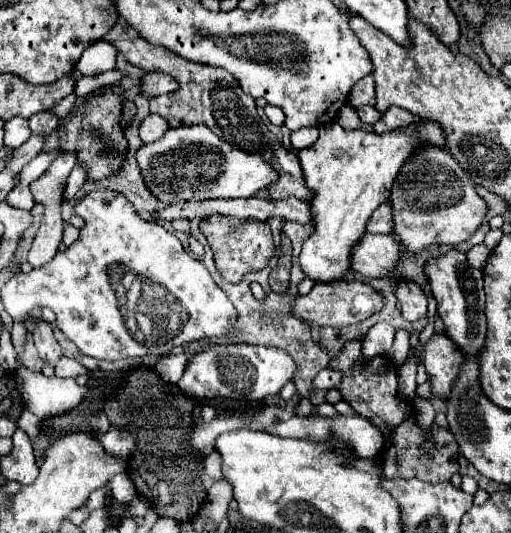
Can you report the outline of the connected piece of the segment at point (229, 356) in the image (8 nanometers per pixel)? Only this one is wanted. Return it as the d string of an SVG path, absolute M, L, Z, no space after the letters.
M203 344L187 362L185 374L179 380L179 388L197 400L205 398L247 398L263 400L269 394L277 394L295 374L293 360L279 348L253 346L253 344Z

